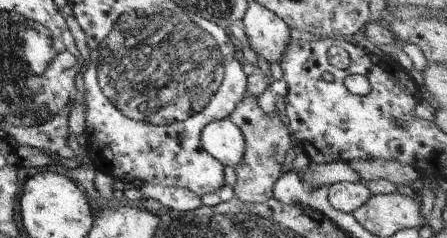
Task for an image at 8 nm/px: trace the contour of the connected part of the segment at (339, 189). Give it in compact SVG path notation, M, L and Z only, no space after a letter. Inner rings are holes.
M362 182L334 183L328 186L327 190L329 205L346 214L359 209L369 197L371 197L371 193Z

